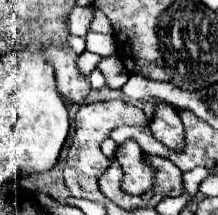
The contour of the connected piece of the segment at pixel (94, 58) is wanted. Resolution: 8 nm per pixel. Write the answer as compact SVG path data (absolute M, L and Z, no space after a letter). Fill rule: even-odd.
M84 51L84 53L78 57L78 69L80 69L80 73L82 73L84 77L88 77L88 75L92 73L92 69L98 67L100 61L102 61L100 55L90 53L90 51Z

